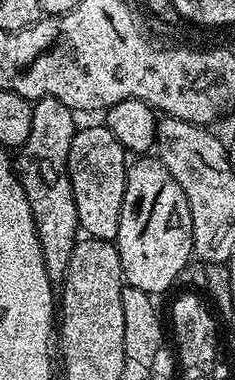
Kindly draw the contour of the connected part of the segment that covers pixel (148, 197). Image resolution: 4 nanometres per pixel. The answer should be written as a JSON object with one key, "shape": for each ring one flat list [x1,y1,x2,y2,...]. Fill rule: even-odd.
{"shape":[[142,155,126,171,124,203,120,211,117,246,126,285,151,295,159,295,194,257,192,211,174,176,157,156]]}

